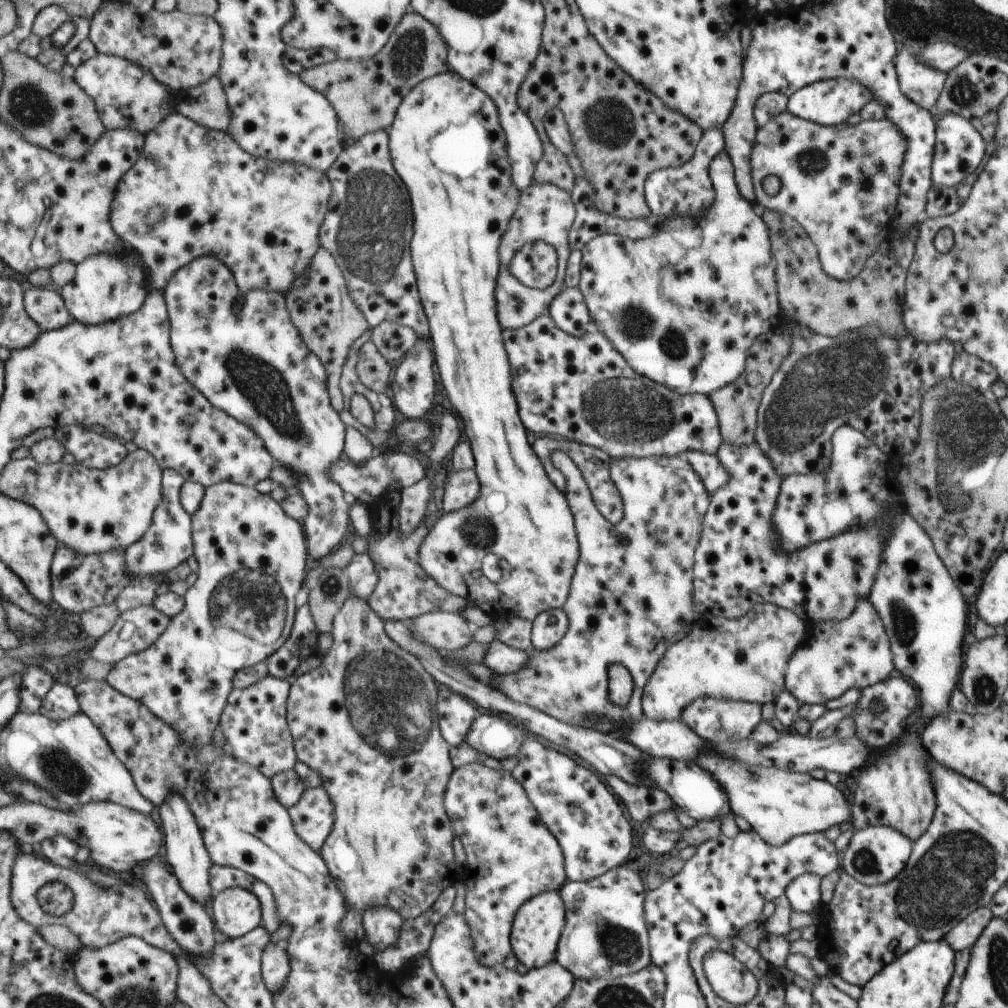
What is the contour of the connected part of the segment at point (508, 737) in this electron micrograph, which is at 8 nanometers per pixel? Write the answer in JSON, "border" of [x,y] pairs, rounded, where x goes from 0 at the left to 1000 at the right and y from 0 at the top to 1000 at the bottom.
{"border":[[[475,707],[468,718],[466,727],[463,732],[460,732],[460,737],[471,742],[474,746],[480,746],[480,748],[497,755],[500,752],[512,751],[516,740],[519,740],[525,731],[528,731],[528,729],[522,728],[522,724],[518,724],[518,722],[504,716],[504,714],[500,714],[498,710]]]}

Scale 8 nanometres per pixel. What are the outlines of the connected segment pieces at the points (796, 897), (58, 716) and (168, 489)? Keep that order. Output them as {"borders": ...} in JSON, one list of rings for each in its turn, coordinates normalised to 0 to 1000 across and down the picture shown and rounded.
{"borders":[[[[796,867],[788,871],[779,884],[788,905],[809,905],[814,900],[813,873],[811,867]]],[[[56,678],[44,694],[41,706],[56,714],[67,714],[77,708],[83,708],[72,678],[68,680]]],[[[164,465],[162,476],[162,498],[155,506],[154,517],[151,524],[143,534],[139,534],[135,540],[127,545],[127,558],[125,563],[133,571],[133,574],[143,571],[157,571],[165,569],[187,558],[194,550],[192,534],[192,518],[189,511],[181,498],[181,484],[185,482],[185,473],[175,465]]]]}

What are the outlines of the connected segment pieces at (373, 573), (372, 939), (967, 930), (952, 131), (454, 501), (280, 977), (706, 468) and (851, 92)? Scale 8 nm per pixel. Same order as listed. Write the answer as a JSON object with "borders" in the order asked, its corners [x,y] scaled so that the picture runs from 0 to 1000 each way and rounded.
{"borders":[[[[366,550],[352,551],[348,560],[343,563],[343,566],[348,573],[350,589],[353,589],[357,595],[364,595],[376,576],[375,566]]],[[[371,899],[358,905],[360,911],[360,928],[372,944],[380,945],[385,938],[395,938],[399,925],[400,911],[385,899]]],[[[981,899],[970,901],[970,903],[962,905],[951,918],[948,918],[947,922],[939,926],[938,934],[942,936],[947,944],[963,942],[985,910],[985,905]]],[[[938,111],[933,121],[928,121],[929,143],[927,163],[924,165],[925,185],[942,187],[956,181],[976,159],[977,141],[963,121],[946,111]]],[[[471,465],[468,466],[444,466],[440,475],[440,491],[438,492],[438,504],[440,508],[450,508],[466,503],[468,498],[475,494],[476,479]]],[[[268,935],[261,948],[261,968],[266,980],[274,987],[280,984],[290,966],[289,947],[281,936]]],[[[685,445],[681,446],[678,452],[693,469],[702,489],[707,490],[724,476],[722,467],[718,466],[718,462],[716,462],[711,451]]],[[[841,77],[820,78],[799,85],[783,95],[781,110],[790,116],[813,122],[815,125],[831,125],[839,122],[841,115],[853,111],[865,99],[865,91],[849,79],[841,79]]]]}

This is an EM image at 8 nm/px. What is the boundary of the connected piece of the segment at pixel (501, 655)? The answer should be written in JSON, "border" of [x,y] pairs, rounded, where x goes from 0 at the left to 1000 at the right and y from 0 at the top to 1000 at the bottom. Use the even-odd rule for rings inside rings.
{"border":[[[490,633],[484,639],[479,658],[493,669],[506,669],[516,665],[522,659],[522,655],[524,655],[523,648],[512,645]]]}

